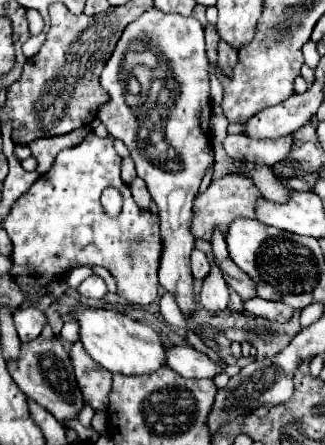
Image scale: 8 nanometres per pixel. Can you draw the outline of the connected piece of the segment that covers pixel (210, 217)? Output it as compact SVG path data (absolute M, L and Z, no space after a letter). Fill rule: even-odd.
M225 175L221 179L211 181L207 191L203 191L195 197L195 209L193 209L193 219L191 219L191 227L189 227L191 235L195 239L205 239L205 241L211 241L211 235L215 229L219 229L223 235L227 235L229 225L237 217L255 219L255 205L259 199L261 199L261 191L245 175Z

